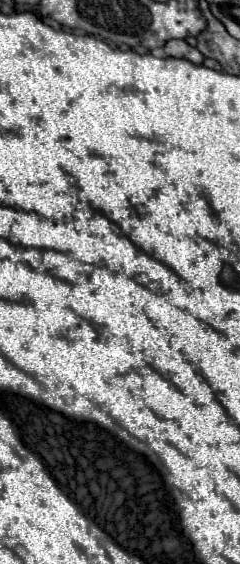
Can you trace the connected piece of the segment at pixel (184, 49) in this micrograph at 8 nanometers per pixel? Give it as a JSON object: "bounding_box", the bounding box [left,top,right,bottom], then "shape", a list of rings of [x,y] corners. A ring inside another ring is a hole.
{"bounding_box":[163,40,203,64],"shape":[[[169,40],[165,46],[163,46],[165,54],[167,56],[173,56],[173,58],[183,58],[183,60],[189,60],[193,64],[201,64],[203,62],[203,54],[189,46],[185,40]]]}

